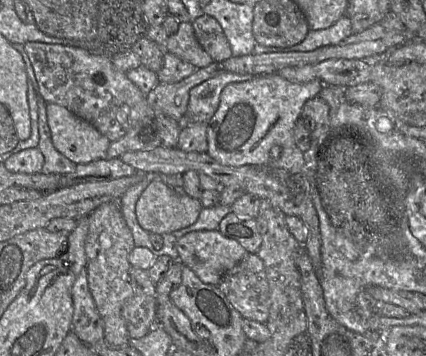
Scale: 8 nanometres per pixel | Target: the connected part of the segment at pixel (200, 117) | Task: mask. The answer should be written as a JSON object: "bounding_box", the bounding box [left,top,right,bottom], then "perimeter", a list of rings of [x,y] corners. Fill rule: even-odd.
{"bounding_box":[180,72,253,127],"perimeter":[[[224,72],[193,87],[180,127],[195,122],[208,122],[219,106],[220,95],[225,87],[232,82],[248,81],[253,77],[252,74]]]}

